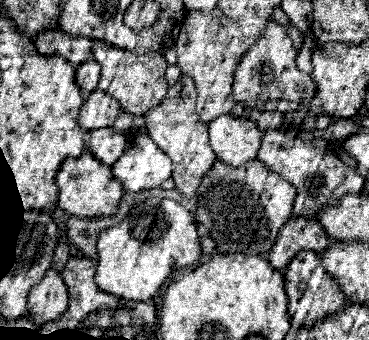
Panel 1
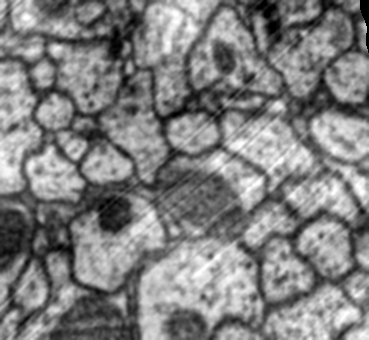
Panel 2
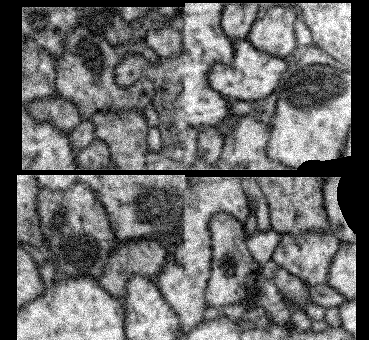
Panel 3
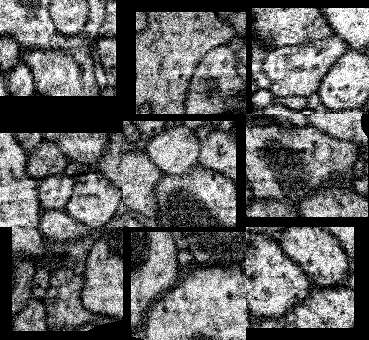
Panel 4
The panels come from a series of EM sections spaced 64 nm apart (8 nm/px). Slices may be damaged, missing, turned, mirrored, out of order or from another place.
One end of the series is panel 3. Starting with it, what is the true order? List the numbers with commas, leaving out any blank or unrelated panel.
3, 4, 1, 2

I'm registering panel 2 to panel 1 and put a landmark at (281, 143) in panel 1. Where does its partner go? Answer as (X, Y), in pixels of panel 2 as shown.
(249, 133)

